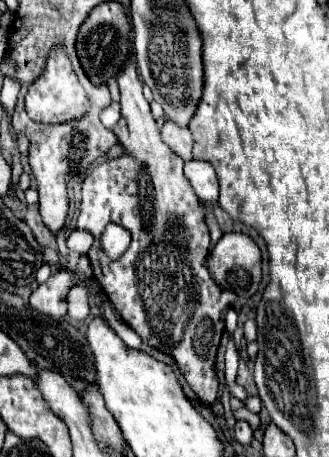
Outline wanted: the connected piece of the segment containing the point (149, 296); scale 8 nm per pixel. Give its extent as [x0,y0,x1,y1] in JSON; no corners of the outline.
[76,58,236,406]

